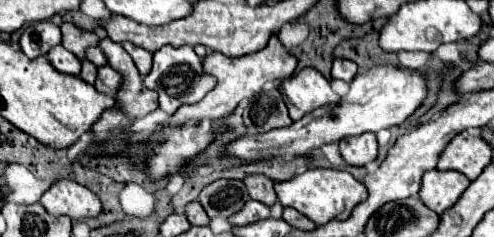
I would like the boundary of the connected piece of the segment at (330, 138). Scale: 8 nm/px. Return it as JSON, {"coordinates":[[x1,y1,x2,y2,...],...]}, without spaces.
{"coordinates":[[373,65,351,81,347,95,343,95,337,103,319,107,307,113,303,119,291,123,289,127,241,137,227,145,227,153,241,159,267,159,267,157,289,159,295,155,303,155,311,149,317,149,321,145,341,141,351,135,391,129,401,125,407,117,411,117,417,111,417,107,423,105,427,93,429,93,427,79,421,71,397,65]]}

